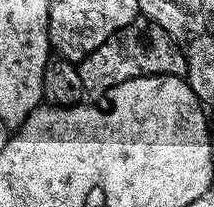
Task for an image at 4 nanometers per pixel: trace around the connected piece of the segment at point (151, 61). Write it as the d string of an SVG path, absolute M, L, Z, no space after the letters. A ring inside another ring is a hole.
M145 18L133 20L112 38L108 38L92 54L77 61L80 82L84 82L87 97L109 93L120 82L128 82L141 76L180 76L186 75L186 59L179 46L159 24Z

